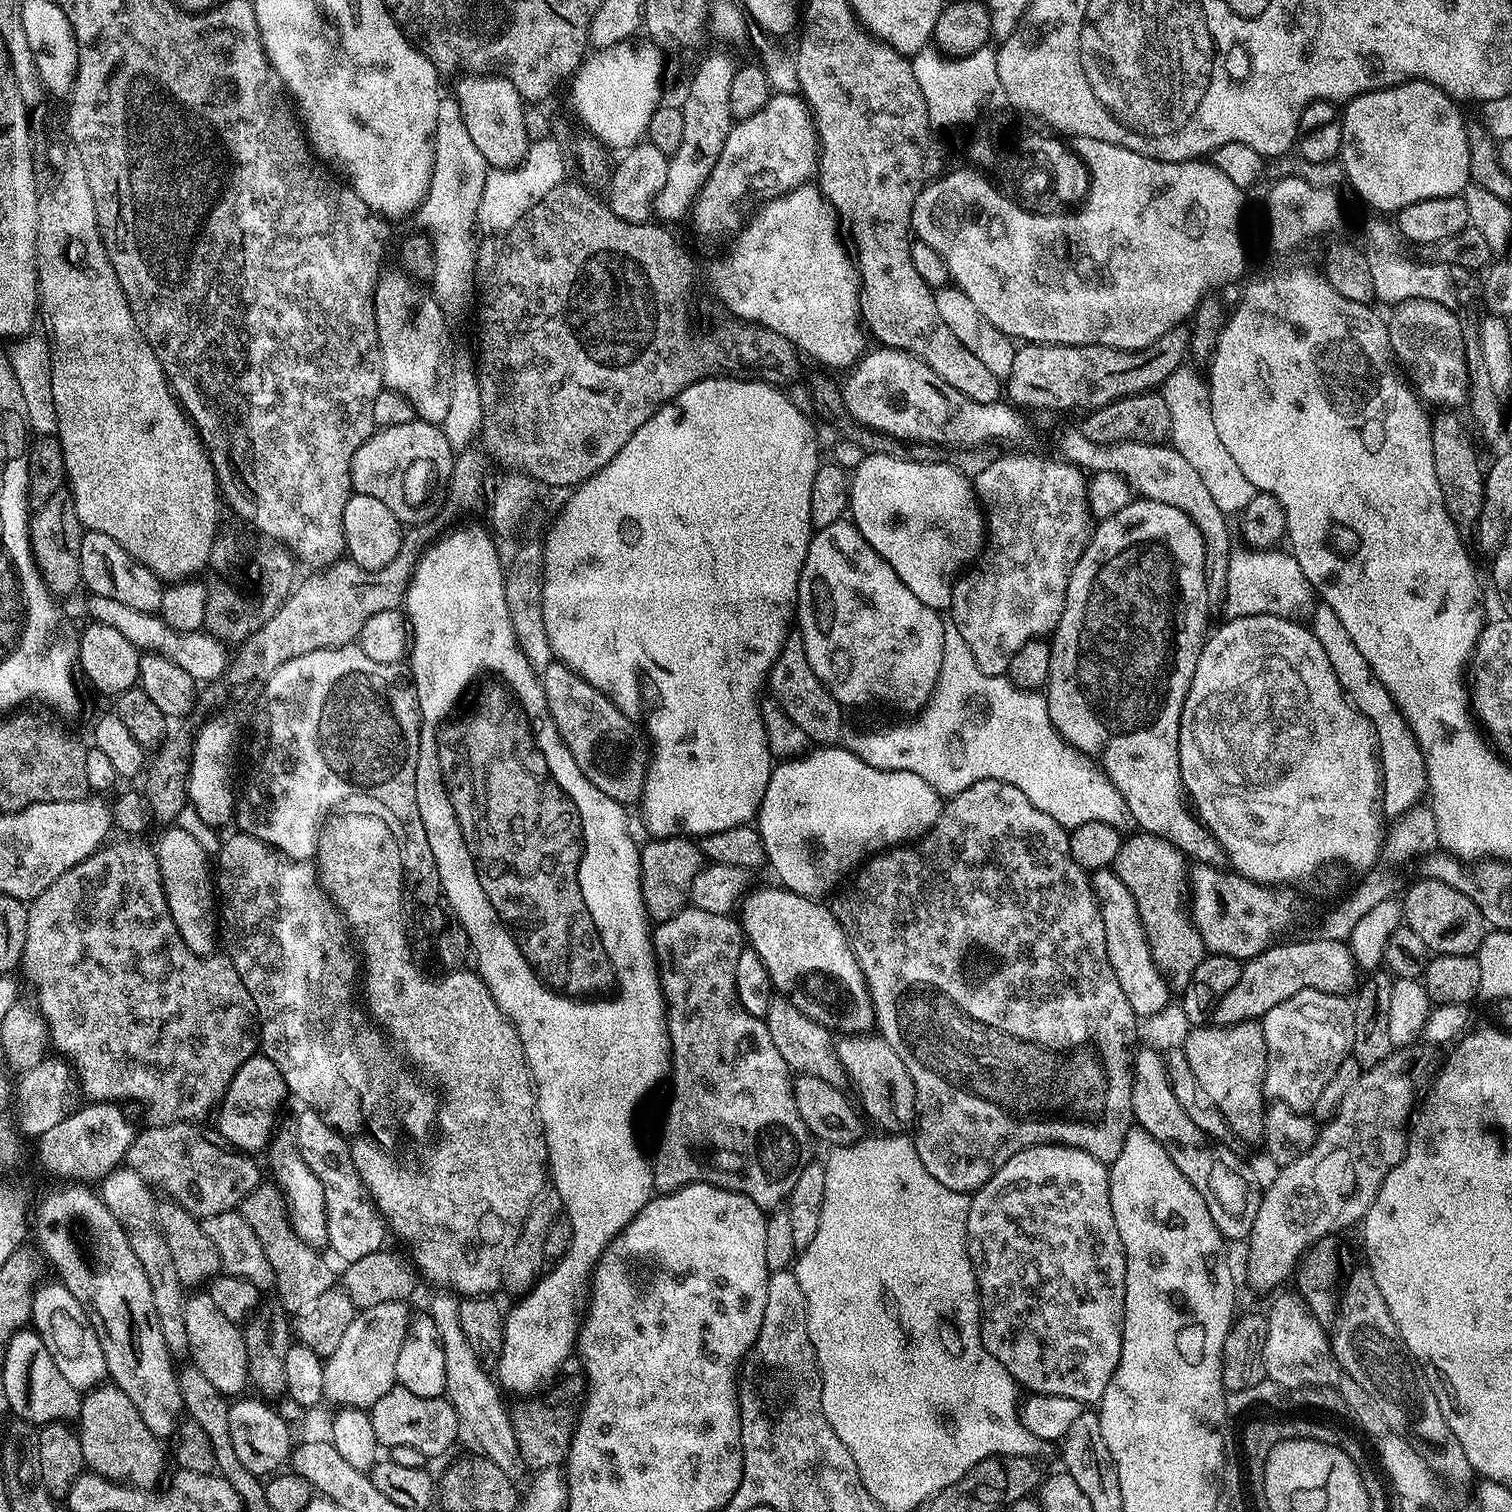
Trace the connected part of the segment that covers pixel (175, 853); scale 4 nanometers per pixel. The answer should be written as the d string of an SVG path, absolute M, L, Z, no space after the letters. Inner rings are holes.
M179 826L169 827L165 832L168 833L161 838L160 848L157 847L155 853L156 861L160 864L160 881L164 883L164 893L168 899L170 914L174 918L174 926L178 926L182 942L186 942L186 946L194 954L213 955L218 948L218 928L214 923L214 880L210 872L208 876L205 845L200 844L194 834L186 834L186 830Z

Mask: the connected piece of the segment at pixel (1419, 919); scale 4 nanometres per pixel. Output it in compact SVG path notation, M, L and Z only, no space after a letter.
M1420 878L1417 884L1407 885L1408 893L1402 896L1402 920L1422 942L1426 942L1429 953L1445 956L1446 954L1476 954L1482 945L1486 925L1478 906L1466 894L1438 882Z

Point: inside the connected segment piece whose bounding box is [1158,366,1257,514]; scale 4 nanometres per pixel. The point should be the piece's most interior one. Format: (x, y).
(1193, 435)

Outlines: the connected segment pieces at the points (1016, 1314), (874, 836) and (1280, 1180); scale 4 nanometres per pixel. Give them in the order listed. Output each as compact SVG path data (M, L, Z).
M1035 1144L1033 1148L1024 1148L1018 1154L1014 1154L1014 1158L1010 1158L1006 1162L1006 1166L1002 1166L994 1173L990 1178L990 1182L986 1182L982 1187L977 1188L970 1196L972 1205L970 1206L970 1214L968 1215L968 1257L970 1258L972 1269L976 1275L976 1285L980 1291L980 1333L982 1334L982 1342L986 1346L986 1350L990 1350L990 1354L994 1354L994 1358L998 1358L998 1362L1002 1362L1002 1366L1006 1366L1006 1370L1013 1376L1021 1389L1029 1388L1029 1393L1039 1394L1041 1396L1061 1395L1062 1398L1077 1399L1083 1406L1099 1405L1102 1394L1106 1390L1106 1386L1110 1382L1110 1378L1118 1366L1118 1358L1122 1354L1122 1338L1124 1337L1124 1283L1126 1282L1126 1258L1124 1257L1122 1238L1118 1238L1118 1226L1114 1226L1114 1210L1110 1206L1109 1171L1109 1165L1103 1164L1101 1160L1094 1158L1090 1154L1086 1154L1086 1150L1068 1148L1065 1144Z
M820 746L798 757L797 760L785 760L777 763L775 767L773 767L772 773L770 774L770 782L766 786L766 794L760 803L758 827L762 842L766 846L766 854L768 855L767 863L770 865L770 868L772 864L773 870L776 871L777 878L780 879L777 881L779 881L783 887L787 888L789 892L793 892L799 896L824 898L824 895L827 897L829 893L841 883L840 876L845 875L844 877L847 877L857 865L869 859L873 854L887 849L889 846L900 846L905 842L915 841L917 838L923 836L925 832L930 831L934 826L934 822L940 816L941 807L941 793L933 790L922 778L918 778L918 774L910 774L909 772L887 772L886 770L875 768L866 762L862 762L862 758L858 758L850 750L843 748L843 746Z
M1415 1047L1397 1048L1386 1057L1382 1063L1373 1068L1361 1071L1358 1082L1352 1084L1350 1094L1346 1094L1346 1098L1342 1098L1342 1106L1336 1111L1336 1117L1319 1129L1314 1146L1306 1154L1302 1154L1302 1158L1298 1158L1294 1162L1283 1165L1279 1169L1280 1172L1272 1180L1272 1185L1263 1189L1260 1197L1260 1205L1258 1206L1258 1214L1254 1218L1254 1226L1246 1241L1248 1247L1248 1284L1256 1292L1268 1292L1271 1288L1276 1288L1284 1279L1291 1277L1295 1273L1300 1257L1316 1244L1322 1238L1327 1236L1336 1236L1340 1234L1343 1228L1348 1228L1351 1224L1359 1225L1363 1221L1364 1215L1370 1210L1370 1206L1374 1202L1374 1198L1378 1194L1378 1190L1382 1186L1382 1182L1386 1178L1386 1174L1390 1170L1394 1170L1394 1166L1398 1166L1398 1162L1402 1159L1408 1146L1408 1131L1410 1121L1414 1116L1414 1109L1418 1104L1418 1097L1421 1095L1424 1084L1424 1068L1420 1064L1416 1064Z

